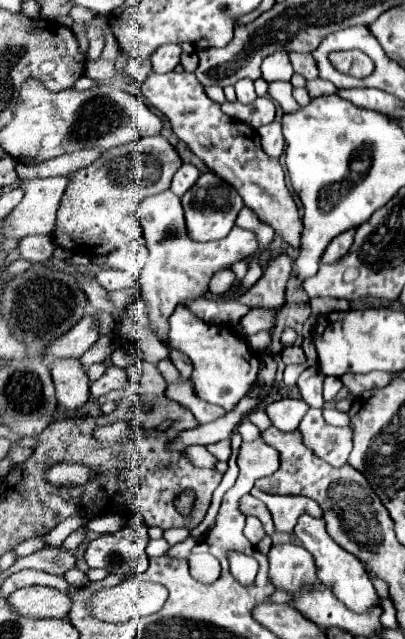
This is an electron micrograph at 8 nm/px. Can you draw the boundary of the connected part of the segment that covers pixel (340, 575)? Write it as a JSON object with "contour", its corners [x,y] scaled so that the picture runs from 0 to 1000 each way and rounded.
{"contour":[[[746,804],[736,811],[736,820],[726,826],[726,839],[741,845],[741,851],[775,870],[780,876],[780,889],[785,889],[785,901],[790,908],[800,908],[800,914],[815,914],[820,923],[830,926],[835,939],[864,951],[869,958],[909,958],[914,951],[933,948],[938,939],[933,939],[933,930],[914,911],[914,905],[904,901],[889,876],[879,870],[869,870],[864,864],[844,861],[805,833],[805,823],[800,823],[800,814],[795,811],[775,811],[775,808],[760,808],[760,804]]]}

